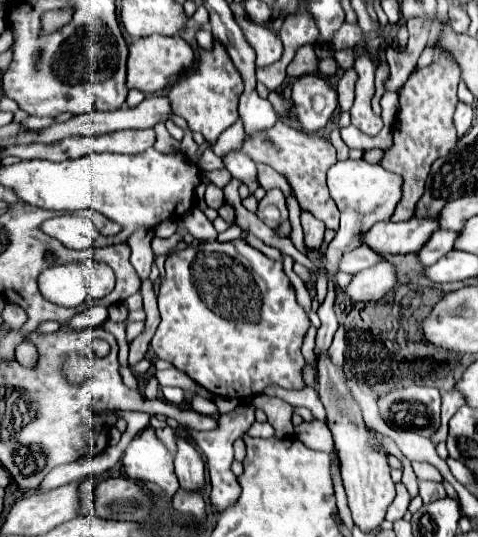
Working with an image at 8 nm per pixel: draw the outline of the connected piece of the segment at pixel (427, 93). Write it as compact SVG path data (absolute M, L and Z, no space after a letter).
M441 51L435 55L431 65L411 73L401 95L399 95L399 115L393 129L393 145L385 151L380 165L403 177L403 197L395 207L393 221L407 221L413 217L415 205L423 195L425 179L435 159L447 155L457 143L457 131L453 125L453 113L457 105L457 85L459 85L459 65Z

